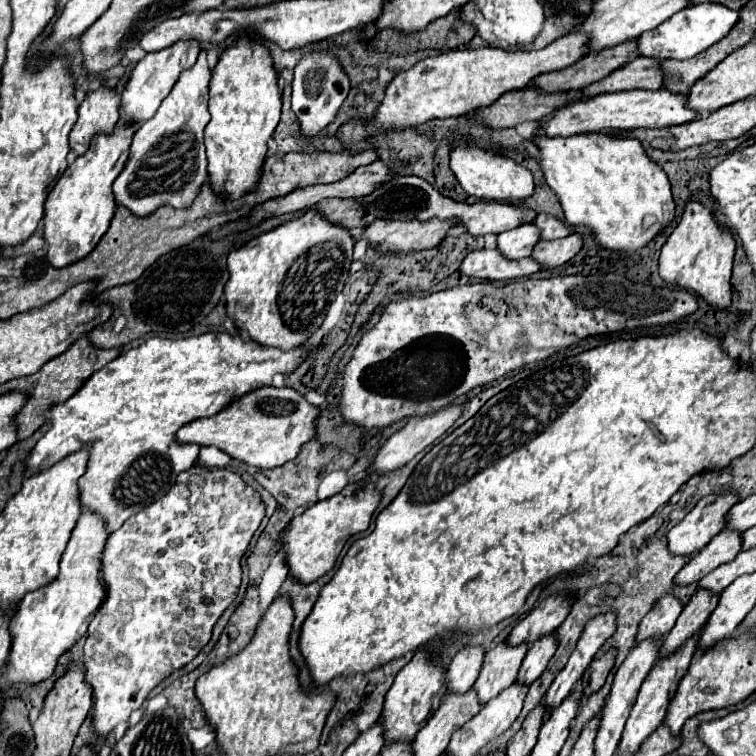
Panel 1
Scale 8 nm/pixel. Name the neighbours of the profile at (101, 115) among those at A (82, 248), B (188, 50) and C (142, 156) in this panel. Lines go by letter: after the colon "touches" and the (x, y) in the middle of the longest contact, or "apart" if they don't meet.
A: touches (95, 136)
B: touches (120, 107)
C: apart

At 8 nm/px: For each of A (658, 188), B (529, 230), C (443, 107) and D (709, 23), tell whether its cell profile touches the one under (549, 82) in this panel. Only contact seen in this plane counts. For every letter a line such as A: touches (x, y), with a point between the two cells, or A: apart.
A: apart
B: apart
C: touches (558, 69)
D: touches (638, 47)

